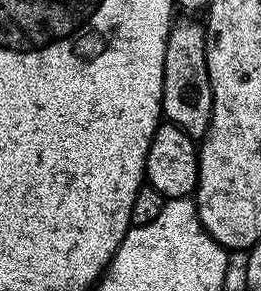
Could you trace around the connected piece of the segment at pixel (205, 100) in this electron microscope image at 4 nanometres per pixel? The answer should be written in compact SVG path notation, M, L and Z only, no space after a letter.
M176 21L165 44L163 65L163 113L170 125L181 128L189 137L201 140L206 136L213 112L213 92L207 67L207 32L195 22Z

